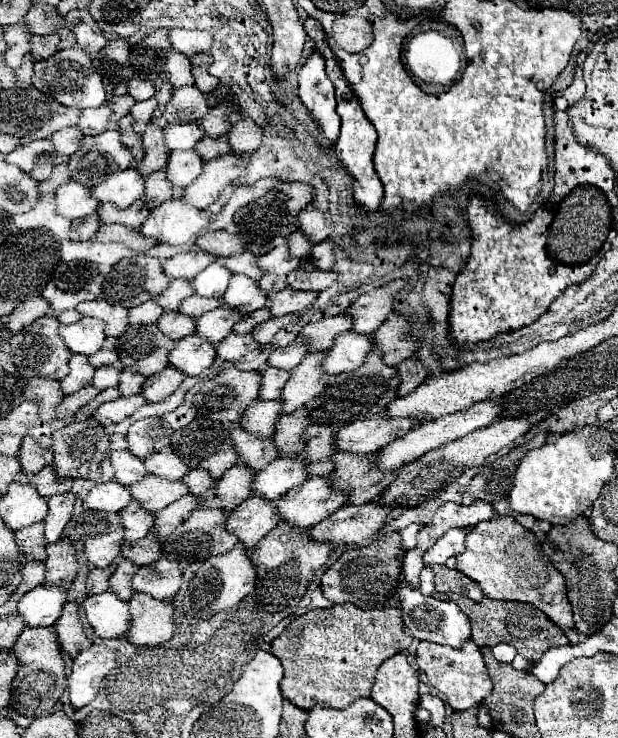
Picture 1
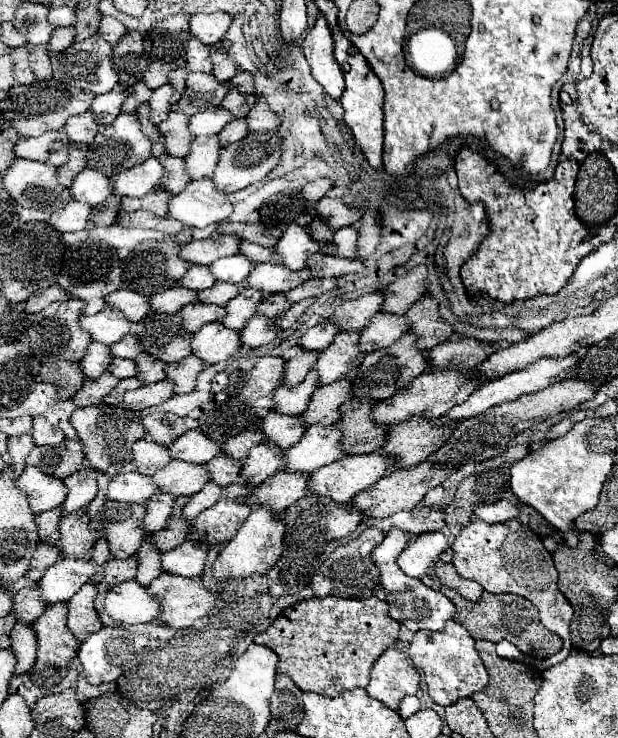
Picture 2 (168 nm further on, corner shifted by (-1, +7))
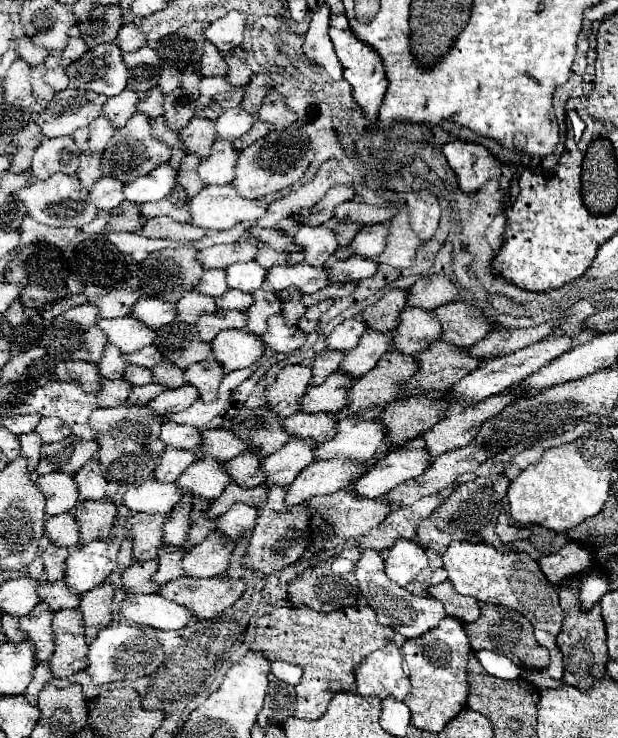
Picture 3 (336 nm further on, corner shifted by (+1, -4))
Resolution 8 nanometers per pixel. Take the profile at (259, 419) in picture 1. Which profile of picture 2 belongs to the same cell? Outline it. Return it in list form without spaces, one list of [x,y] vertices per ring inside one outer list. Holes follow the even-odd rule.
[[[309,372],[301,384],[279,386],[275,390],[275,408],[271,410],[283,412],[283,416],[299,416],[307,408],[307,402],[315,392],[315,382],[317,382],[315,372]]]

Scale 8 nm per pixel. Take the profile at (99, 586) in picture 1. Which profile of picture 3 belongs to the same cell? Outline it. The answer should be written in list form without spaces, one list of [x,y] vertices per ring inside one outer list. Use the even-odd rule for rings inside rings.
[[[145,561],[145,563],[133,563],[125,573],[123,573],[123,587],[125,591],[131,593],[157,593],[161,585],[153,583],[151,577],[157,571],[157,561]]]

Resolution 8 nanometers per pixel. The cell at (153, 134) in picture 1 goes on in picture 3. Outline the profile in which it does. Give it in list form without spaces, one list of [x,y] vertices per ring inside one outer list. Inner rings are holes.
[[[193,117],[185,129],[179,131],[179,137],[189,153],[197,153],[201,157],[209,157],[209,151],[217,139],[213,131],[213,121]]]

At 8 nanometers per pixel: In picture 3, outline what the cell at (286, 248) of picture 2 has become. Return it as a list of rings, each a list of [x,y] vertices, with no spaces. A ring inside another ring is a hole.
[[[329,225],[301,227],[295,235],[295,243],[303,247],[305,263],[309,265],[325,265],[327,257],[337,251],[337,237]]]

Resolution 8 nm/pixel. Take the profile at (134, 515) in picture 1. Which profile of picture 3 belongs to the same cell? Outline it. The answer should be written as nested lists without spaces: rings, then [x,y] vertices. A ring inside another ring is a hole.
[[[181,499],[177,507],[171,511],[171,519],[165,523],[165,543],[183,545],[187,541],[187,533],[191,527],[191,501]]]

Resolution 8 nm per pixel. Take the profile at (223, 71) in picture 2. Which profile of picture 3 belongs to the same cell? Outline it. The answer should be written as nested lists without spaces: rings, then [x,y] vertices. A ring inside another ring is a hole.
[[[235,49],[235,51],[231,51],[231,55],[225,57],[225,61],[229,65],[227,81],[231,85],[247,85],[251,81],[251,77],[253,77],[253,71],[245,63],[245,55],[247,53],[243,49]]]

